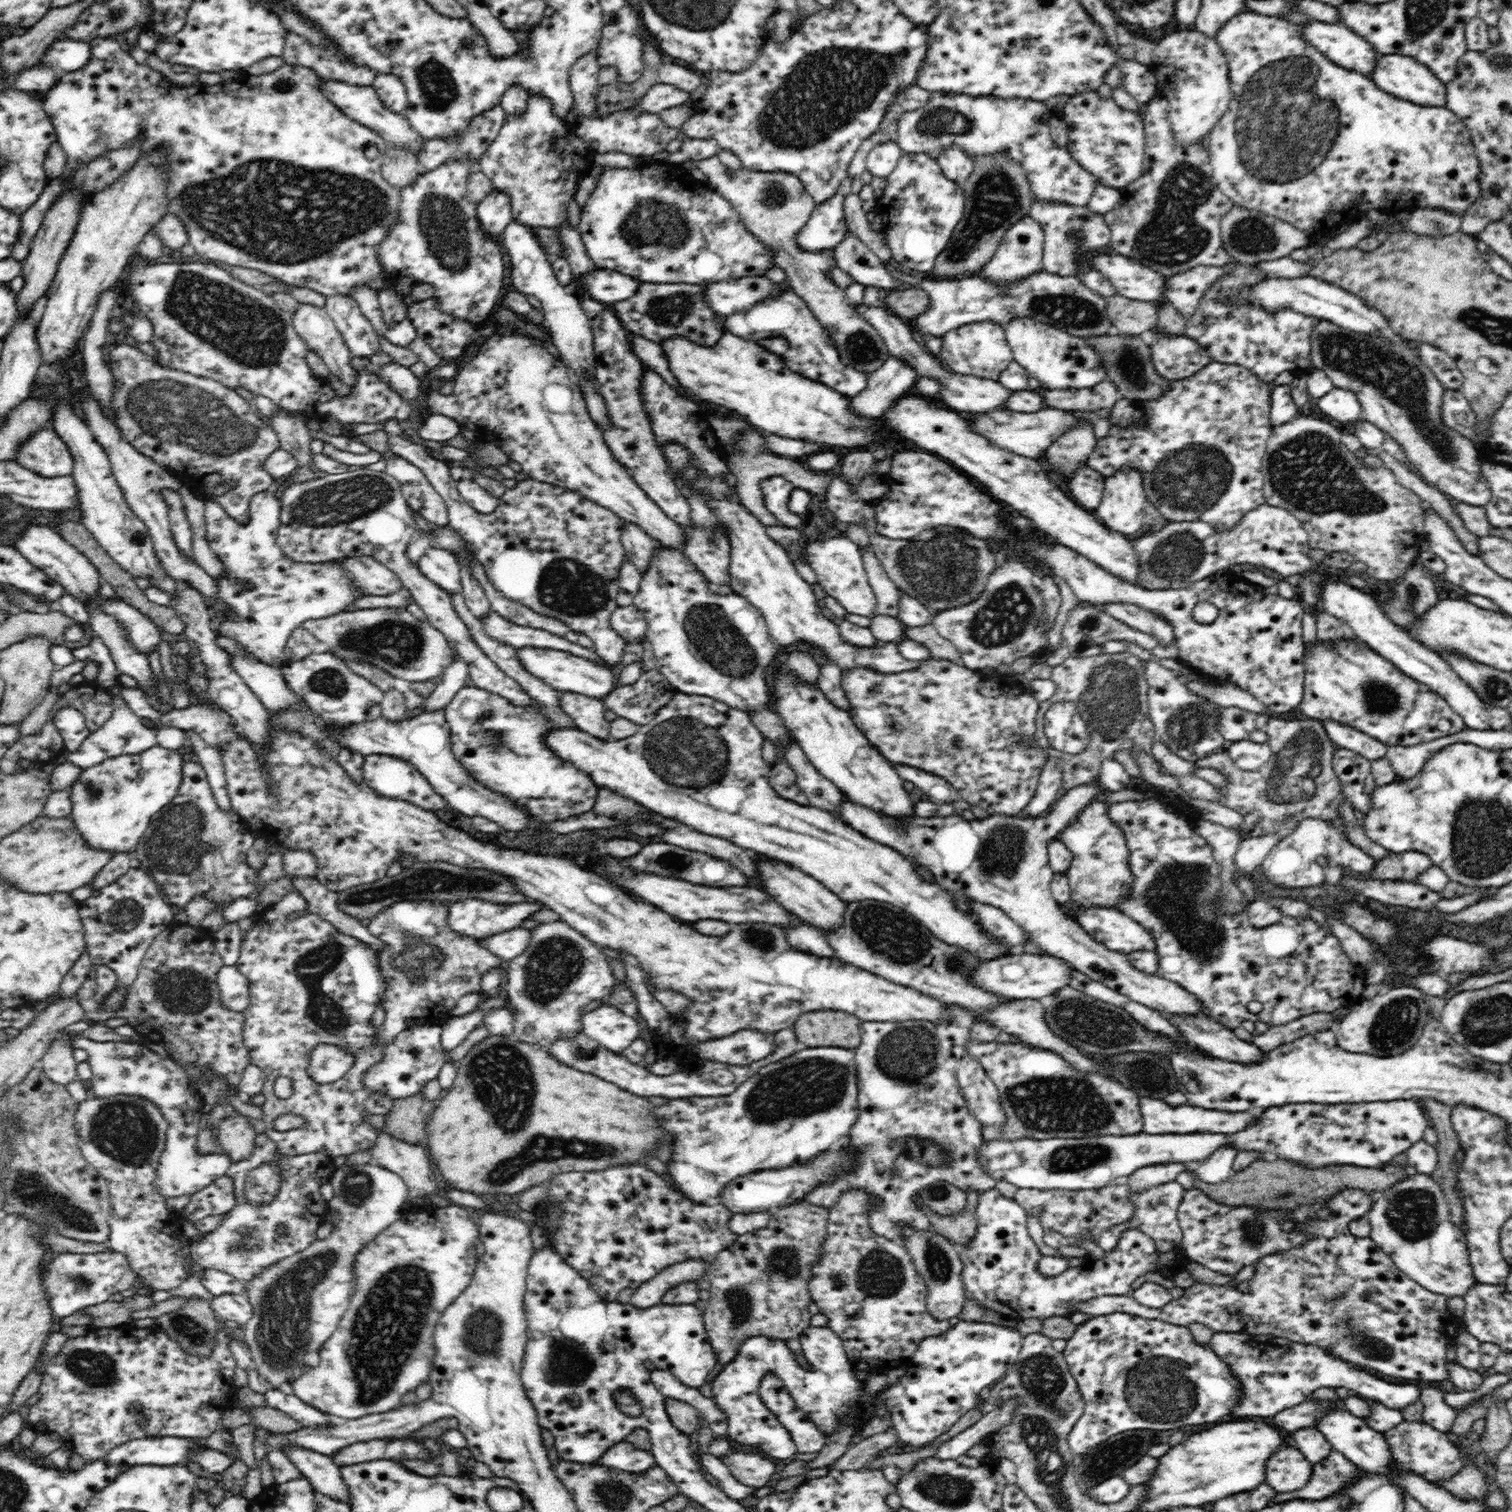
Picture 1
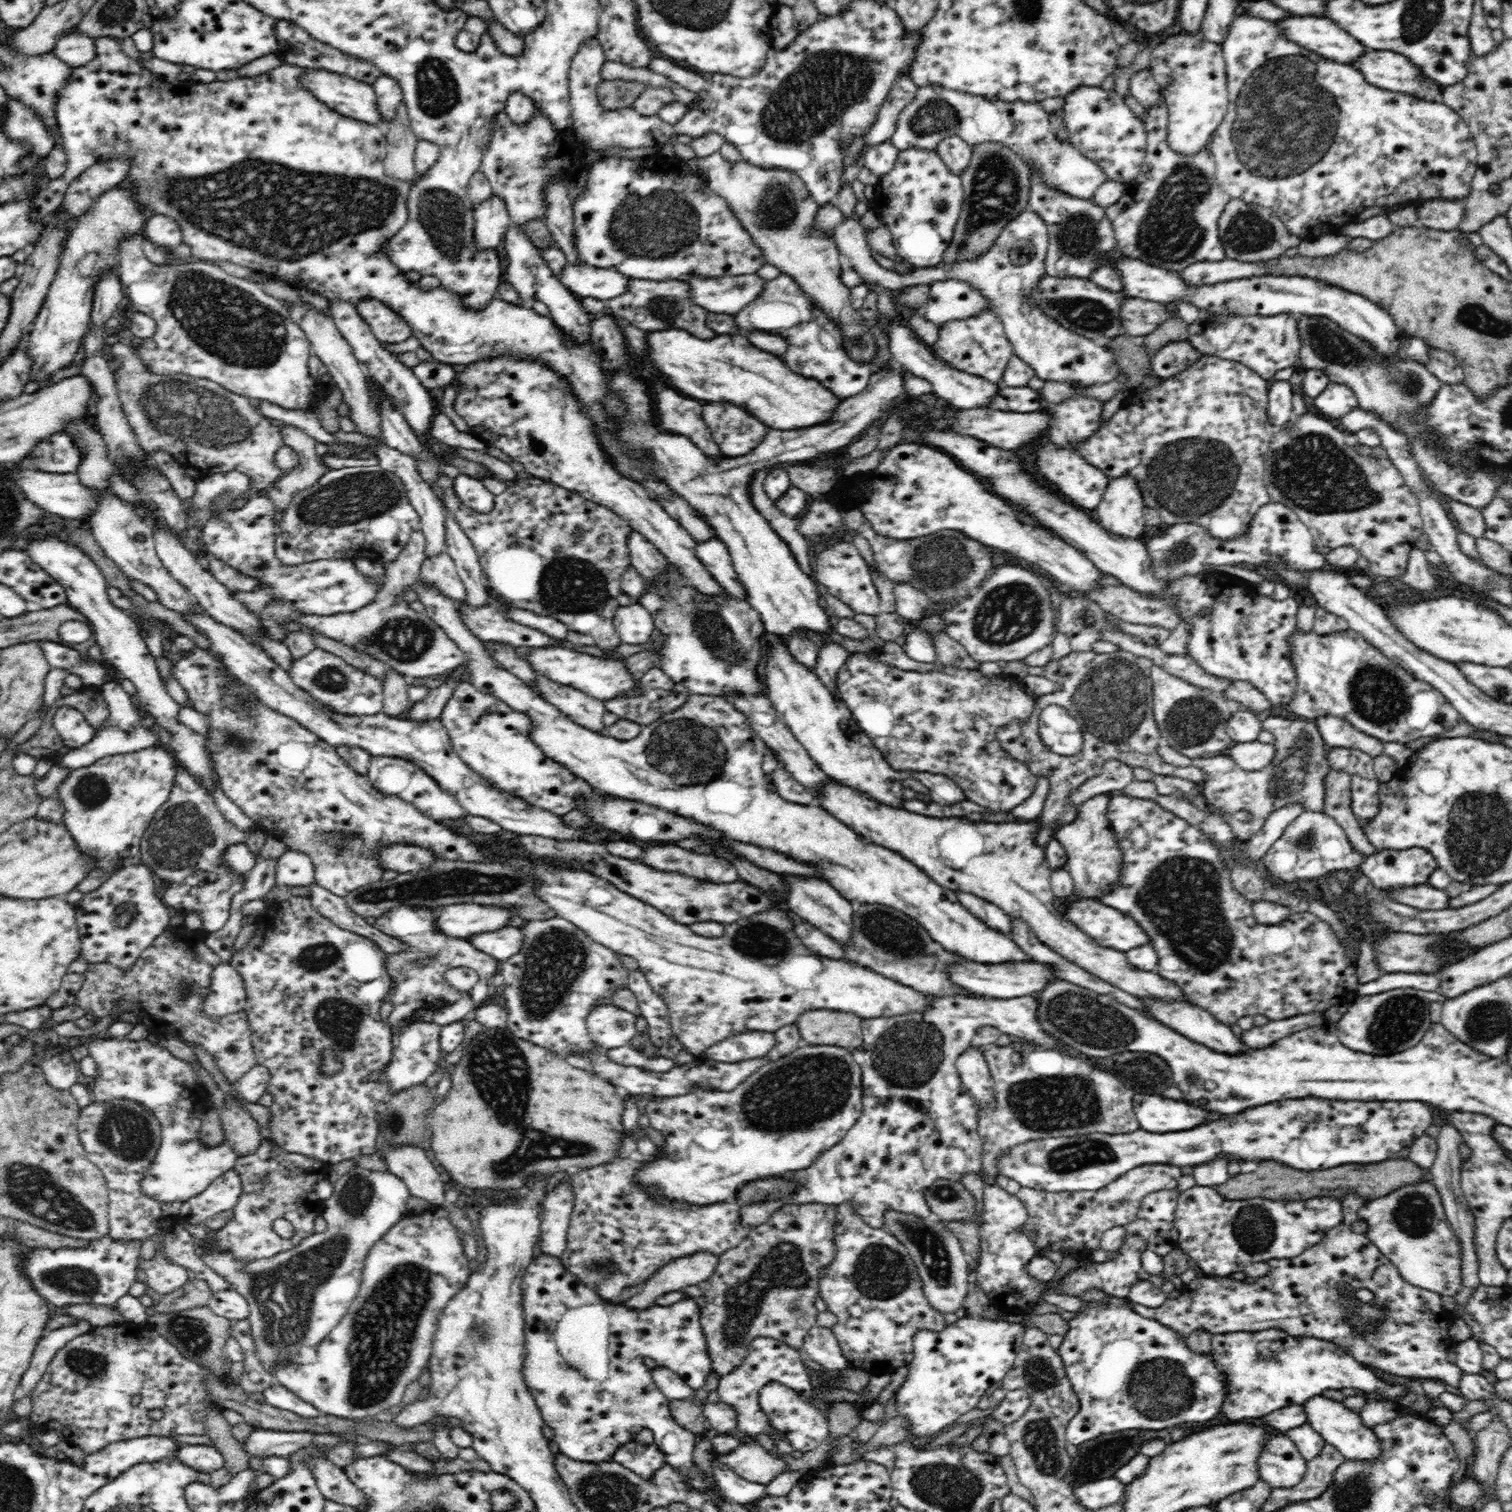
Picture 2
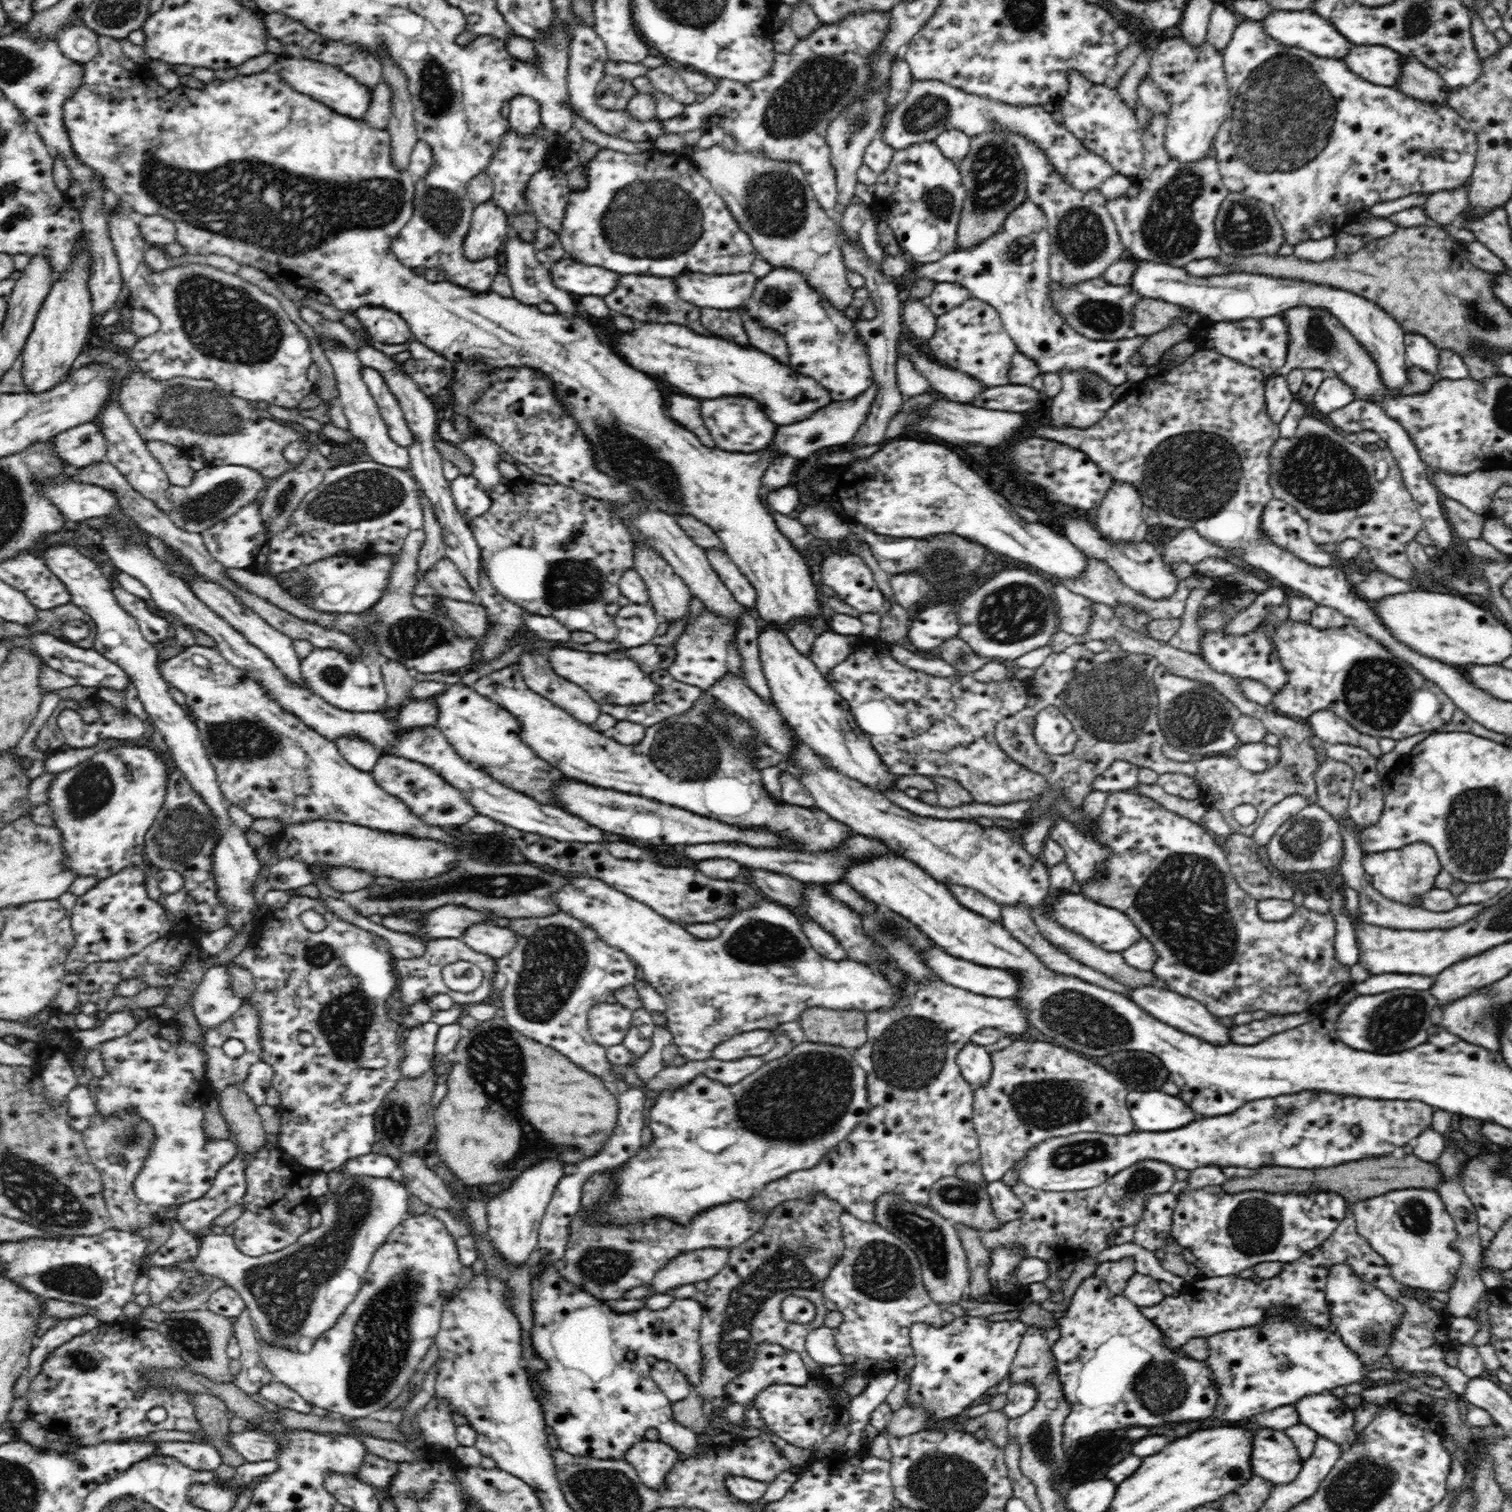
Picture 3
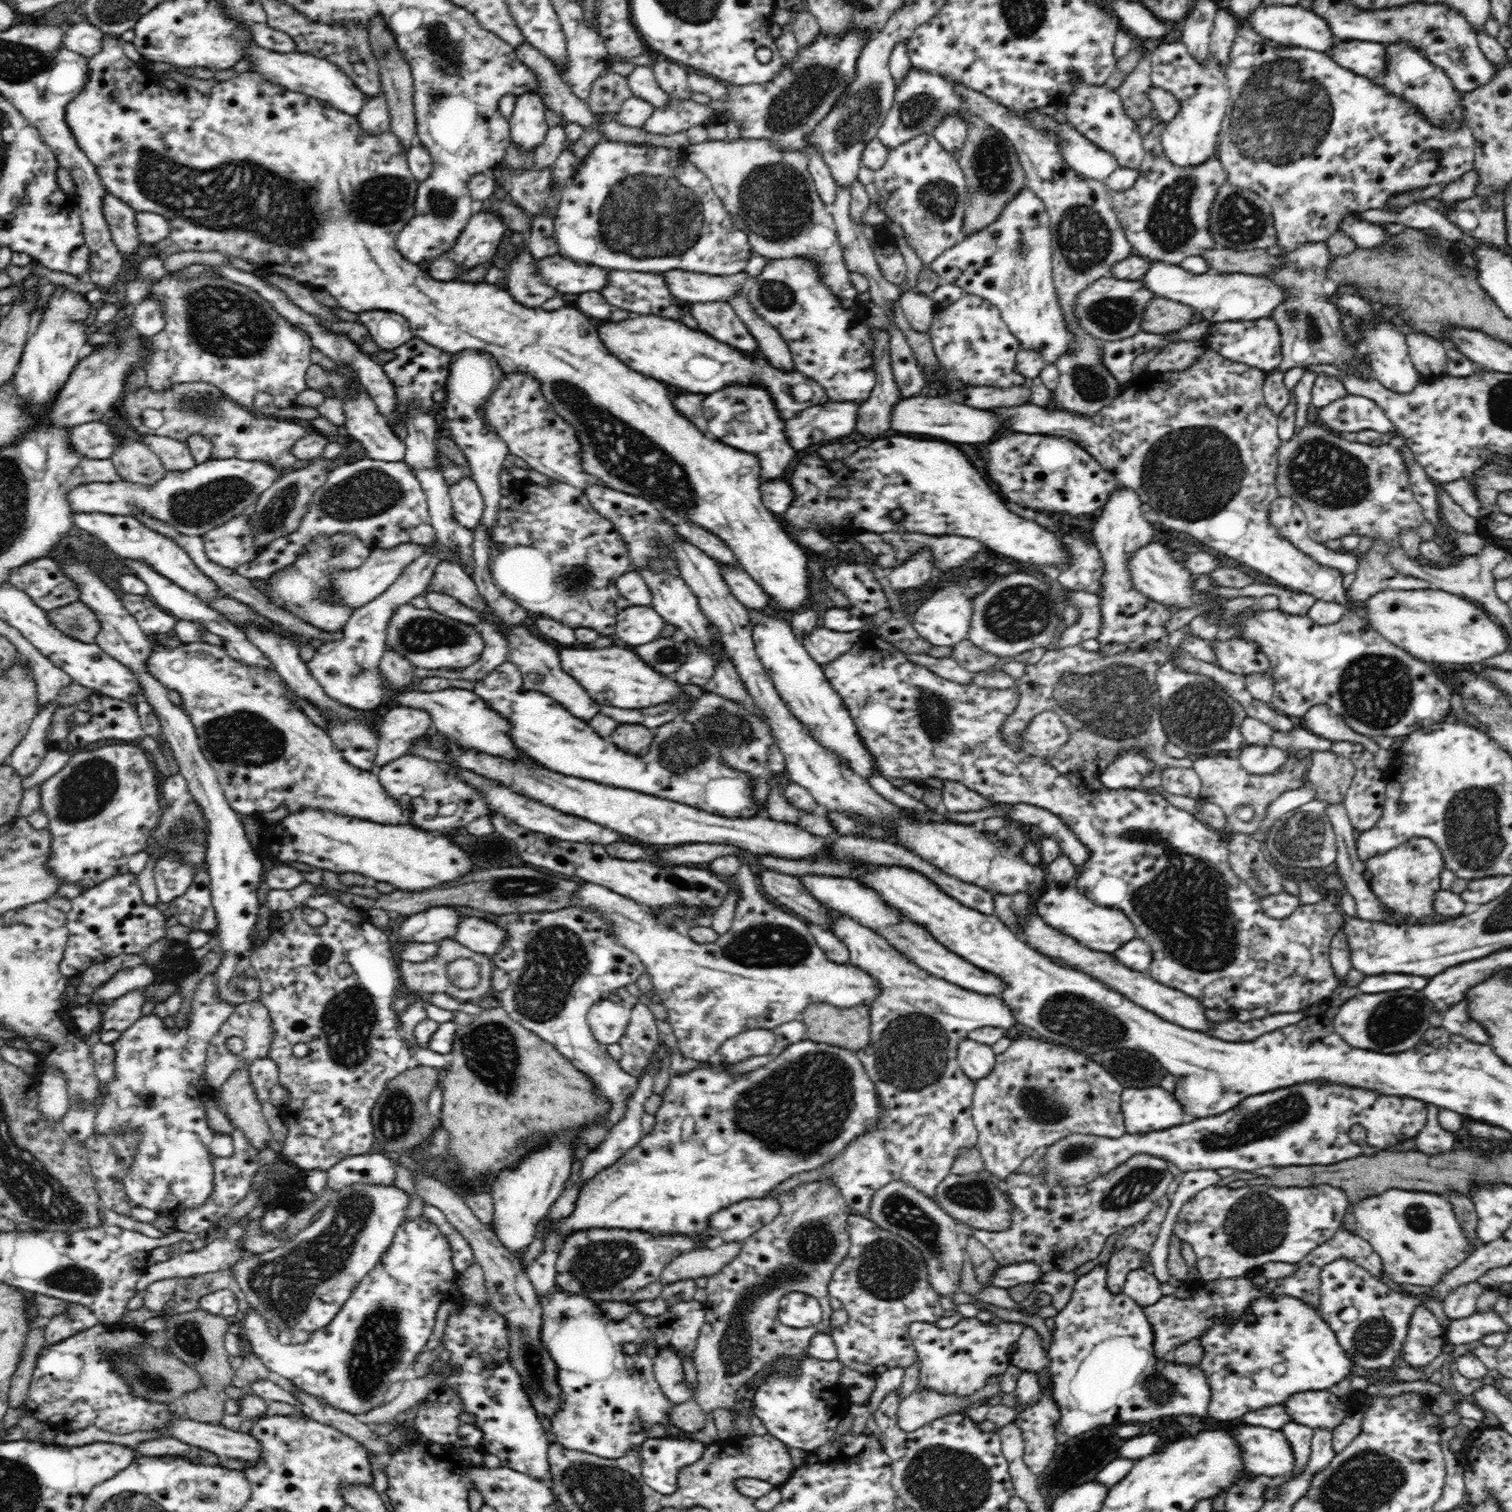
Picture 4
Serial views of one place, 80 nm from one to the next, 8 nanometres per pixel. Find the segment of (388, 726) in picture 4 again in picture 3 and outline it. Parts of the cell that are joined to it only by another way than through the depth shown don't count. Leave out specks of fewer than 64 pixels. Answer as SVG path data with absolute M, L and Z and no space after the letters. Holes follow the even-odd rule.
M446 689L428 699L411 700L400 708L392 719L399 728L405 728L405 730L436 725L438 718L436 698L440 698L444 692Z

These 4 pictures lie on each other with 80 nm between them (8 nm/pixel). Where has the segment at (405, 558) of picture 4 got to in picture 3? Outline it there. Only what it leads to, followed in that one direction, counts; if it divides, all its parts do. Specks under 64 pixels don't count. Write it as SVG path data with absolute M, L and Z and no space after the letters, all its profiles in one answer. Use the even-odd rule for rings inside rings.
M338 555L278 574L270 573L270 577L276 579L278 585L292 597L304 600L311 609L325 613L360 613L378 602L395 558L376 556L368 559L366 566L361 566L354 558Z

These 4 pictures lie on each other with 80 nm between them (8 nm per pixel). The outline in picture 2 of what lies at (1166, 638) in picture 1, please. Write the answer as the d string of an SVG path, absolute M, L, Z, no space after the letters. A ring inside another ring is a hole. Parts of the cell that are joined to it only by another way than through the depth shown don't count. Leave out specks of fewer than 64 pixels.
M1105 573L1099 584L1101 587L1086 597L1096 601L1104 612L1114 615L1116 619L1135 625L1160 627L1170 632L1181 623L1174 605L1168 601L1142 597L1108 573Z

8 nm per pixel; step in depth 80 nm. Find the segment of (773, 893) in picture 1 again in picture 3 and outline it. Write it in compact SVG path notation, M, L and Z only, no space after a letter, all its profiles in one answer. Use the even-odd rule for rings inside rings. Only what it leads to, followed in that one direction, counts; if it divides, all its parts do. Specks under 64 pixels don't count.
M804 886L801 900L802 911L796 911L803 919L816 922L823 930L834 936L844 947L852 961L867 965L878 971L896 986L903 986L901 999L888 1010L872 1011L866 1016L867 1042L852 1050L856 1062L865 1070L866 1091L868 1091L866 1118L856 1125L842 1142L832 1147L818 1162L807 1170L798 1170L778 1181L763 1187L755 1196L744 1201L752 1213L770 1214L771 1210L786 1201L802 1200L812 1195L824 1195L832 1201L838 1201L844 1209L856 1218L867 1222L875 1222L876 1201L886 1193L898 1195L914 1205L928 1207L931 1186L941 1179L954 1177L956 1170L966 1163L980 1162L980 1149L977 1132L973 1125L974 1089L961 1075L957 1064L958 1053L971 1043L972 1036L984 1028L1000 1030L1009 1035L1031 1034L1037 1037L1036 1029L1029 1023L1026 1011L1019 1003L1019 997L994 998L969 993L957 989L944 981L931 983L914 983L906 981L900 972L887 968L888 956L882 947L864 933L861 918L856 911L850 909L842 900L836 899L822 886Z

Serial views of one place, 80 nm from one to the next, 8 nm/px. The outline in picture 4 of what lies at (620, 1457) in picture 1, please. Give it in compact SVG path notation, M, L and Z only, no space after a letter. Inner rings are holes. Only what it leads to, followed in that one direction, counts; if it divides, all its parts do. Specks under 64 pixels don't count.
M646 1439L640 1444L640 1472L644 1482L660 1494L672 1494L680 1468L696 1462L707 1446L696 1440Z

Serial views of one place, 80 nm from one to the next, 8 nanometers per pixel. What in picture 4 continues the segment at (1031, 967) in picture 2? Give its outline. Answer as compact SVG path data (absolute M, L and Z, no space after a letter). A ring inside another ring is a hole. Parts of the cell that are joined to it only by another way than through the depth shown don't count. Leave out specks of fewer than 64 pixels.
M804 876L800 878L802 884L810 890L810 894L830 909L846 915L846 917L854 918L856 923L866 926L879 936L882 936L899 952L908 954L920 969L927 971L929 974L948 981L953 985L960 986L961 989L971 990L973 993L996 995L1001 997L1005 991L1005 982L996 974L988 973L970 962L964 960L960 956L948 951L944 945L938 943L926 930L923 930L918 924L903 920L902 915L893 910L884 899L876 893L876 891L864 887L854 878L836 878L820 876Z

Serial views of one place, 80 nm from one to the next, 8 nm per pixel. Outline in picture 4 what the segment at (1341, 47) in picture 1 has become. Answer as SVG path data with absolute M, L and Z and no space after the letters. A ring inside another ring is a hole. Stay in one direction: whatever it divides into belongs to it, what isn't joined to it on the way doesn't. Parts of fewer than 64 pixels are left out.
M1262 3L1260 8L1256 8L1256 12L1252 12L1252 16L1246 20L1264 38L1287 48L1300 47L1314 50L1317 53L1329 54L1335 44L1340 41L1332 34L1328 23L1323 18L1300 6L1268 6Z

